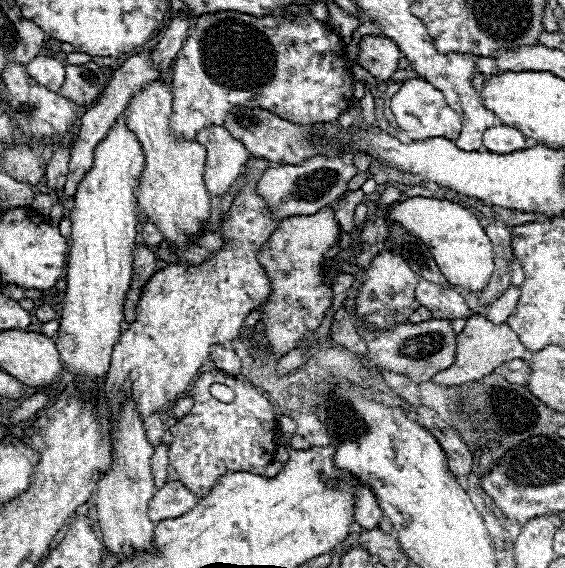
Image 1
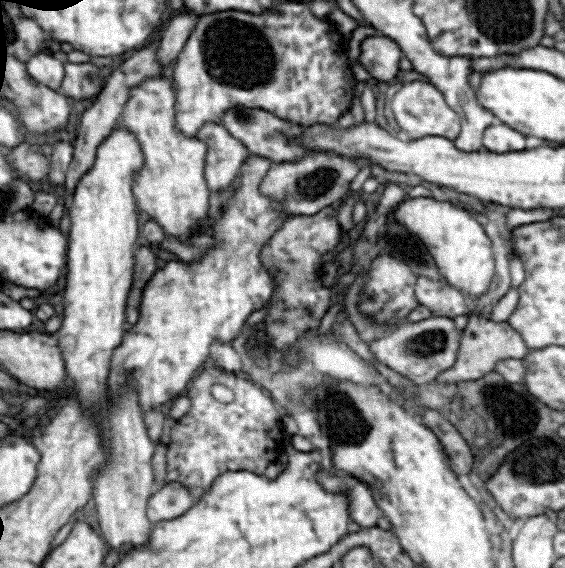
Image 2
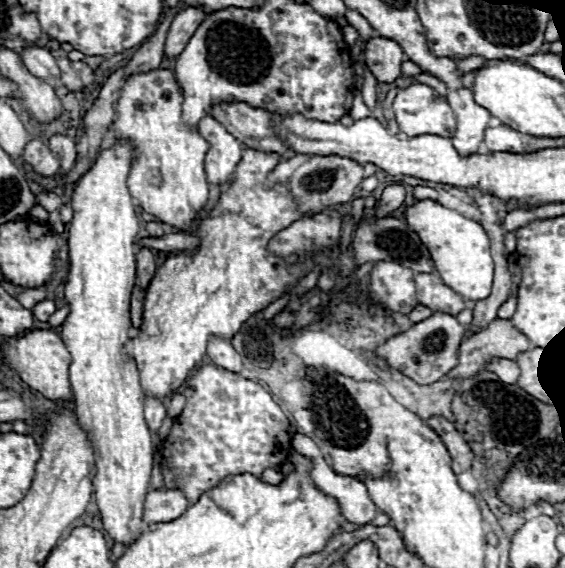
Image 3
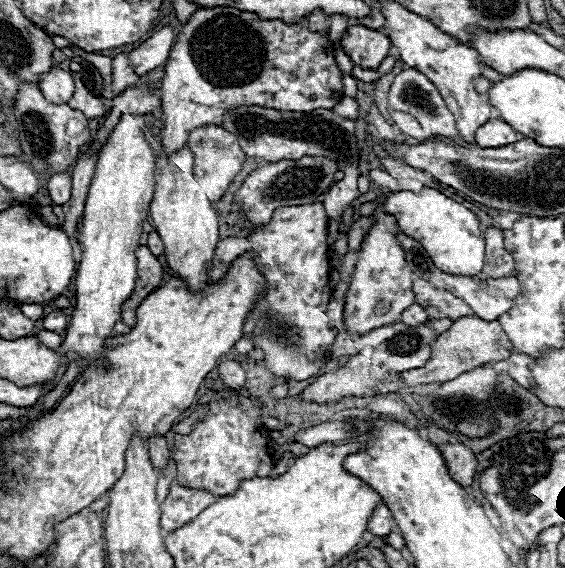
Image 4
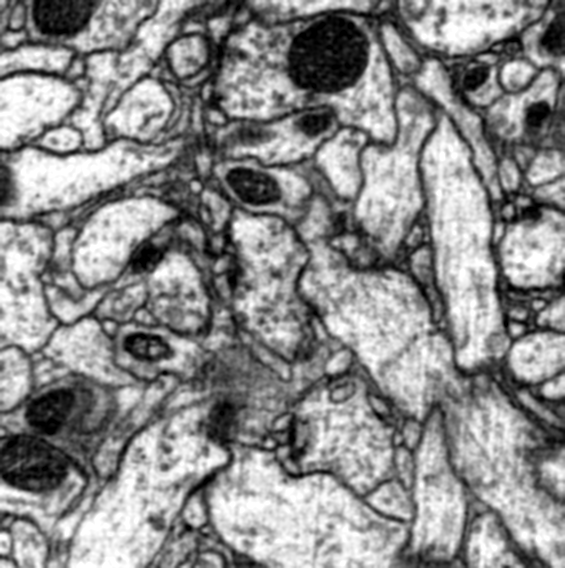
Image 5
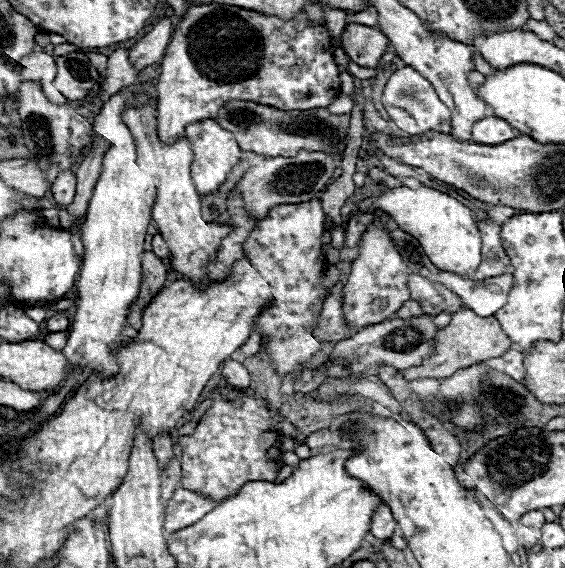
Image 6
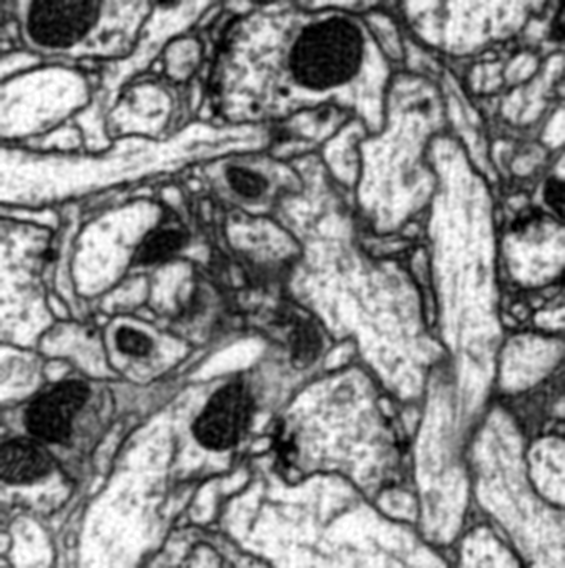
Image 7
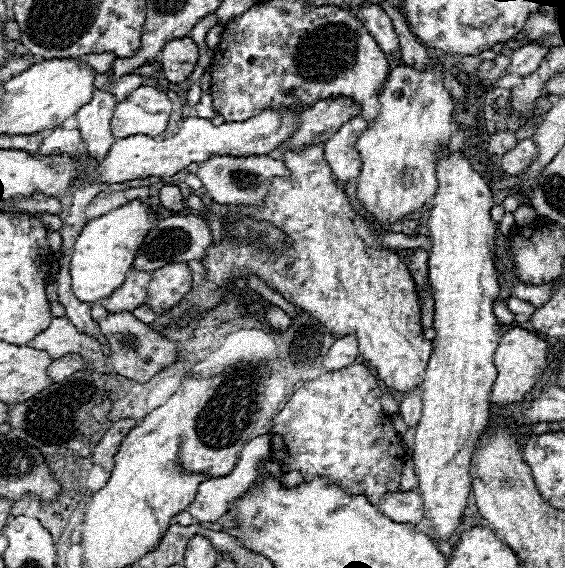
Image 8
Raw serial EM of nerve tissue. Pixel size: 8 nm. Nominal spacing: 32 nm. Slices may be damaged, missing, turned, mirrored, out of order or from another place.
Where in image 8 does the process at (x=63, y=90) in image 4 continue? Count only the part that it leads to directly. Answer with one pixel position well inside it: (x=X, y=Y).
(x=525, y=60)

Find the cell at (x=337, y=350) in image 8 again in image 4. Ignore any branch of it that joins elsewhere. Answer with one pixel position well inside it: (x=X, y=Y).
(x=233, y=374)

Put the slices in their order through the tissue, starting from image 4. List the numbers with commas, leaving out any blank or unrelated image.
4, 6, 5, 1, 2, 7, 3, 8

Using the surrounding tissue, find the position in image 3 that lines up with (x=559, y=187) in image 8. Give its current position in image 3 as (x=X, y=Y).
(x=5, y=187)

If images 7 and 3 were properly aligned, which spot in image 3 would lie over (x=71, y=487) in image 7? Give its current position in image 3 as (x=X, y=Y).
(x=493, y=487)

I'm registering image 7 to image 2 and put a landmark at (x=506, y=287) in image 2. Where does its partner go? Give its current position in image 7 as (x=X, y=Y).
(x=58, y=287)

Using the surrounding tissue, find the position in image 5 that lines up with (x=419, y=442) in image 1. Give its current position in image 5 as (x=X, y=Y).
(x=145, y=442)

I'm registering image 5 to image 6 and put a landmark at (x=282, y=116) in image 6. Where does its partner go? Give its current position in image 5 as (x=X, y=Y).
(x=272, y=125)

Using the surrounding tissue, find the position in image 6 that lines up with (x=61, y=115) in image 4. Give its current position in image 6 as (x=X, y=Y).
(x=64, y=118)

